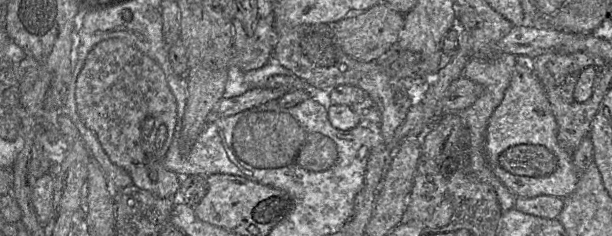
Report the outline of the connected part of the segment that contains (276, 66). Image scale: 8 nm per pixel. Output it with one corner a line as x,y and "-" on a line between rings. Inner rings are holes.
272,53
272,58
270,61
264,65
263,67
255,70
251,70
248,72
242,72
239,67
237,67
234,64
231,64
228,67
228,79
225,85
225,90
223,93
223,98
228,99
228,98
233,98
236,96
240,96
246,91
254,88
264,88
265,83
267,80
275,75
291,75
292,72
288,70
287,68
281,66
277,60
273,58
273,53

